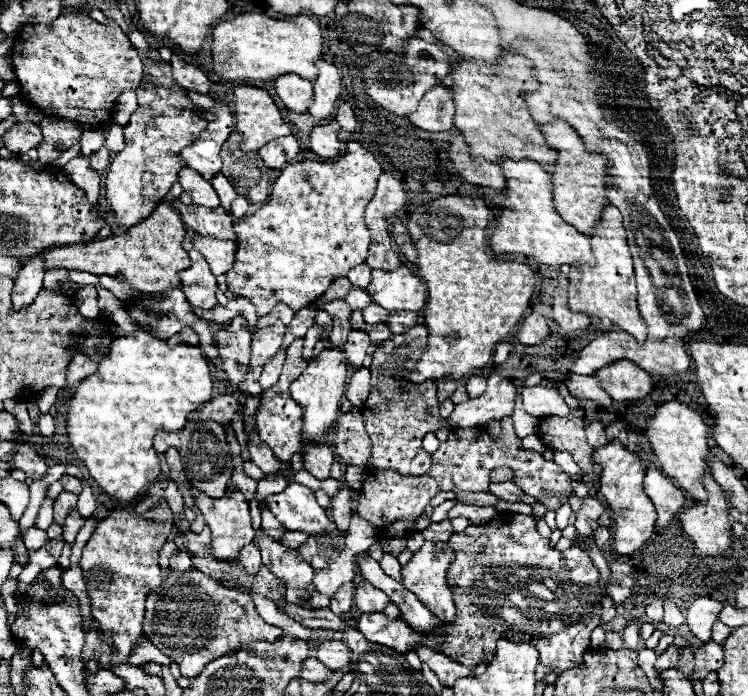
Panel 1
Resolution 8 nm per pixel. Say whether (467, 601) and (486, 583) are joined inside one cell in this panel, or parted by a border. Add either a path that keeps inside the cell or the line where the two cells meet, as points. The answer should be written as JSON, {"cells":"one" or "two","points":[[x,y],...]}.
{"cells":"one","points":[[476,592]]}

